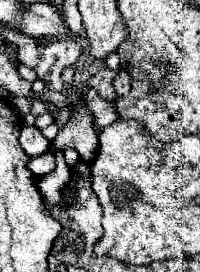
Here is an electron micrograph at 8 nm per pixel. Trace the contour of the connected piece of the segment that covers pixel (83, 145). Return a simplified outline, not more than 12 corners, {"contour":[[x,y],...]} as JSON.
{"contour":[[87,107],[73,111],[51,151],[73,147],[83,161],[97,155],[99,133]]}

